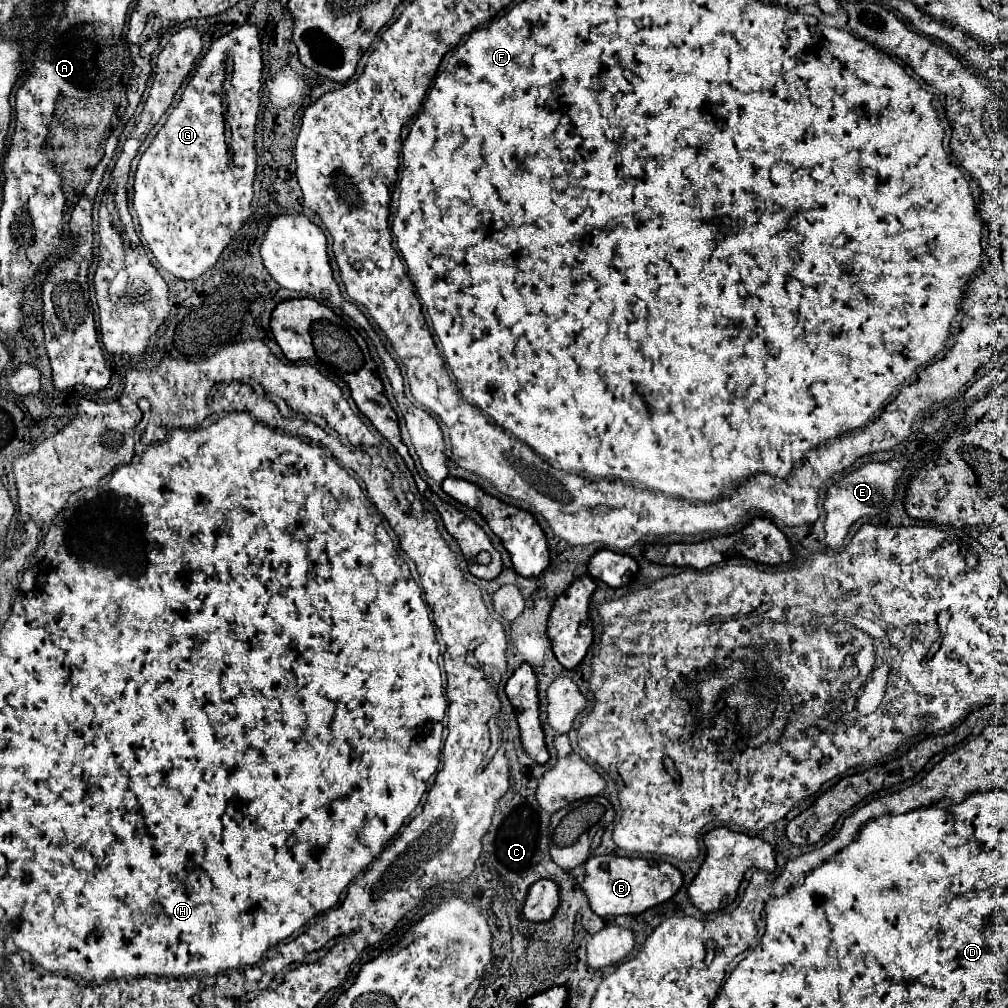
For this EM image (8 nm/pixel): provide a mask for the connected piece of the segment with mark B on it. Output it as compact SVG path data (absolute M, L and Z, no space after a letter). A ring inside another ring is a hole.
M618 855L590 857L584 863L584 869L586 879L582 883L582 889L590 899L592 911L600 917L644 913L646 909L672 899L684 883L682 873L674 865L642 857L618 857Z

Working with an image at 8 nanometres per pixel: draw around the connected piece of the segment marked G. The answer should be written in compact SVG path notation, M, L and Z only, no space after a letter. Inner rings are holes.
M245 24L243 32L231 32L231 40L216 40L212 42L209 50L200 60L196 74L189 81L187 87L181 95L181 100L174 111L168 115L164 127L160 129L160 133L152 139L150 147L142 153L140 161L138 161L138 169L134 175L134 207L140 219L140 231L142 231L142 239L148 243L152 255L158 259L158 263L170 271L172 275L176 275L178 279L186 279L186 281L196 281L198 277L202 277L208 269L212 269L216 265L216 261L220 259L222 251L230 245L230 241L234 239L234 235L238 235L238 231L242 229L242 225L248 221L248 217L252 215L252 197L254 197L254 183L256 174L256 123L258 123L258 111L260 111L260 87L262 87L262 47L258 35L258 29L252 24Z

